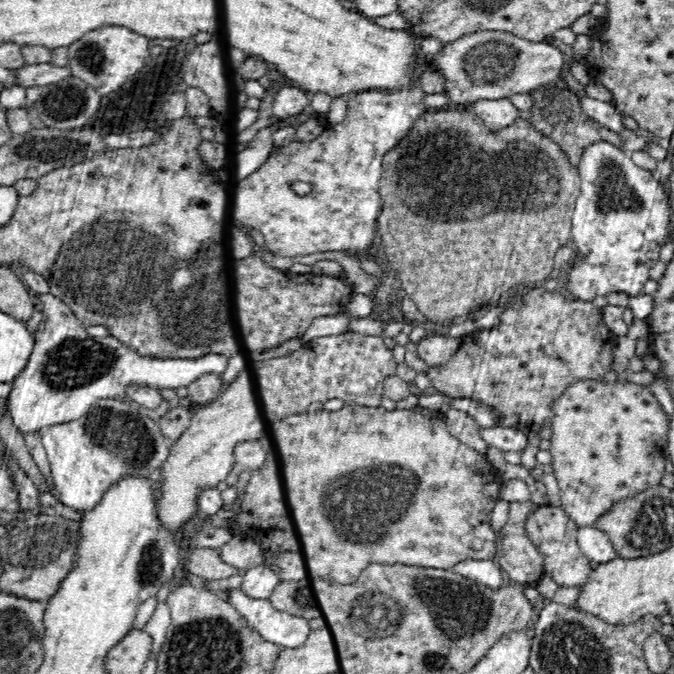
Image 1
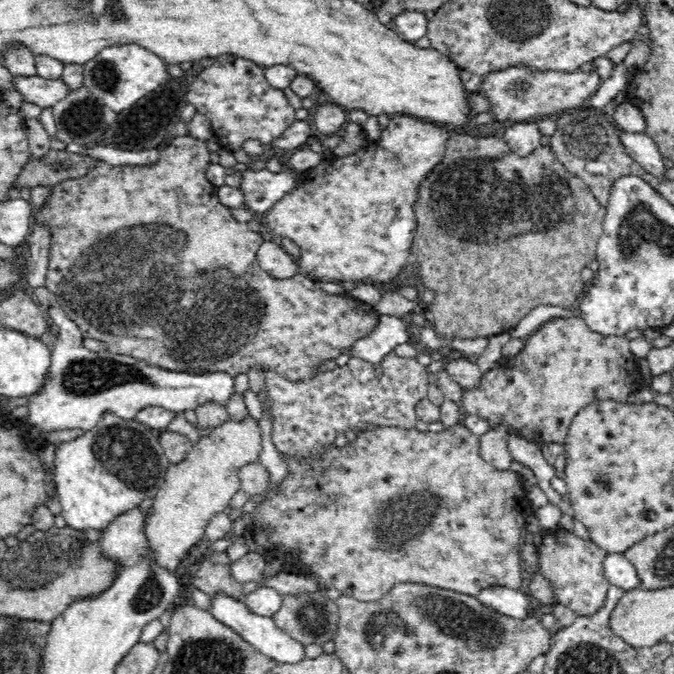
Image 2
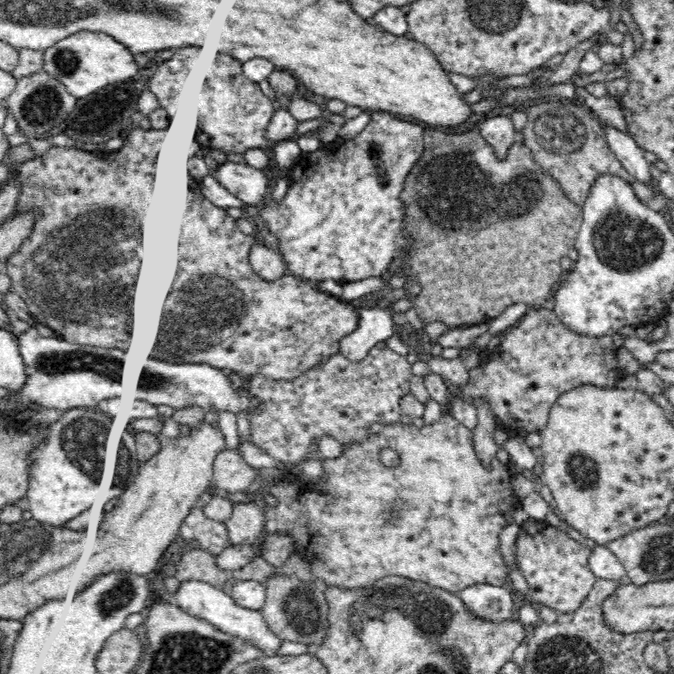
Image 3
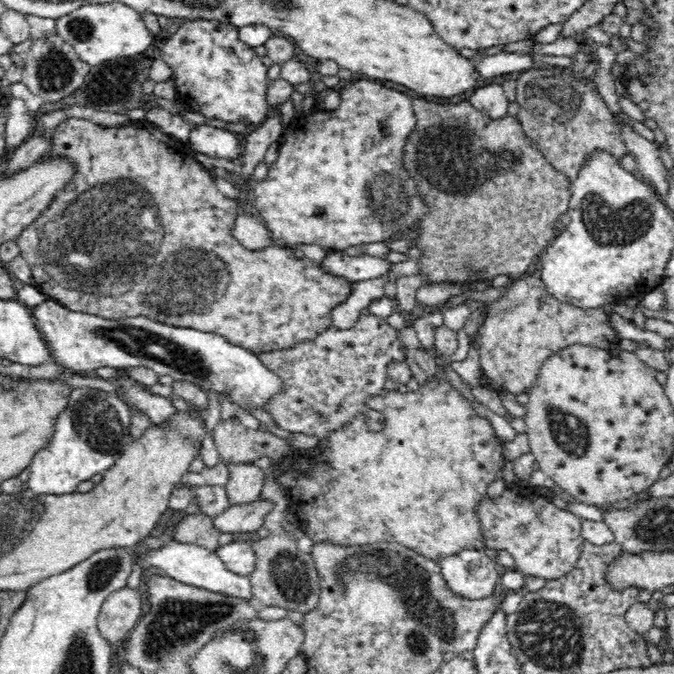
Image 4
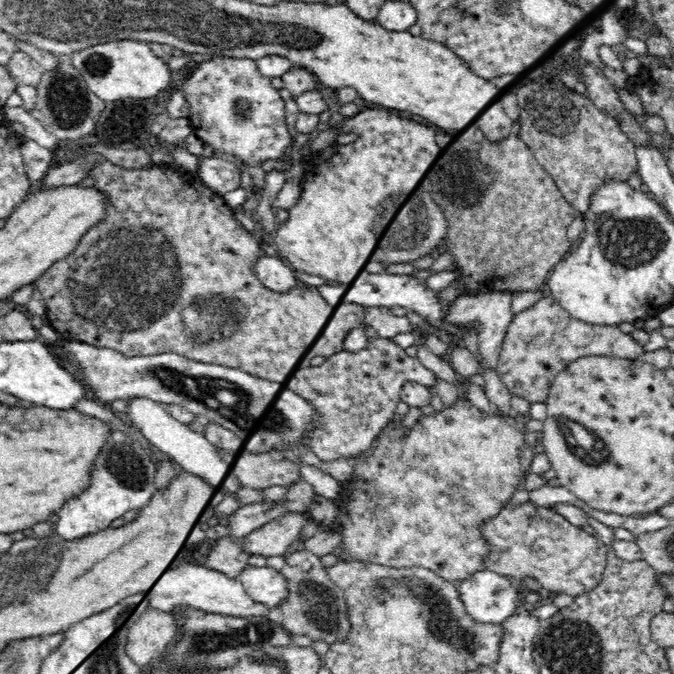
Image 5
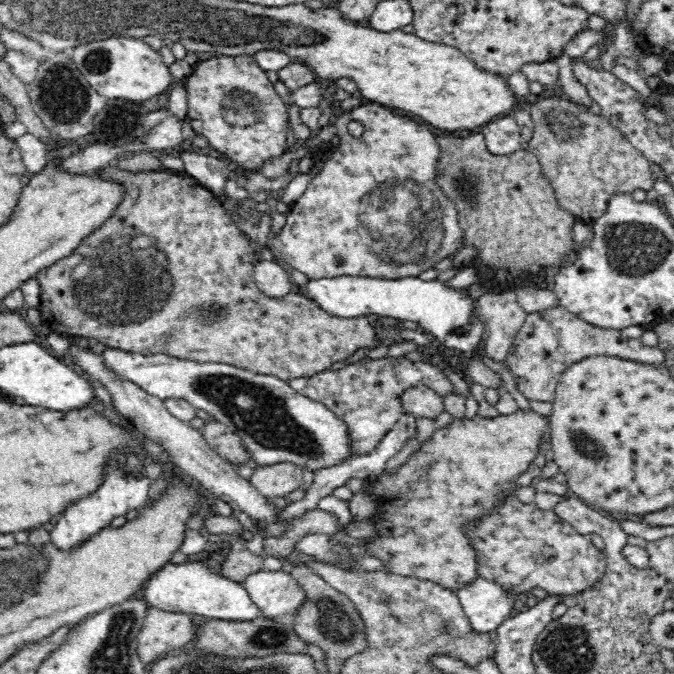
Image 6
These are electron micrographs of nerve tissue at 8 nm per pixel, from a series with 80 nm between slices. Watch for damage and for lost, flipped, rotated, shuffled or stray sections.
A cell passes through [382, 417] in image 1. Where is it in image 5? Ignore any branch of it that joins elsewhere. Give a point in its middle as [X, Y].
[417, 503]

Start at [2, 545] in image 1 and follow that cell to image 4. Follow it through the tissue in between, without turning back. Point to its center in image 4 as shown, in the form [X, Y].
[8, 544]

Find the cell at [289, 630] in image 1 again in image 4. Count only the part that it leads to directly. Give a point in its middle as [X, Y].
[191, 564]

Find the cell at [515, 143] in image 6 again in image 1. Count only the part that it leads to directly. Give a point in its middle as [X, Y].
[498, 114]

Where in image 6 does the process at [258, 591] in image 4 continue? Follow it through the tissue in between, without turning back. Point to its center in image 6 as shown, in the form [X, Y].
[328, 619]

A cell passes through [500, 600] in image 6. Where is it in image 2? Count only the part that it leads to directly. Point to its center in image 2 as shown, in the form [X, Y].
[510, 603]

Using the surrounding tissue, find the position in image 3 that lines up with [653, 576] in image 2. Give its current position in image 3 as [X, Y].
[633, 567]

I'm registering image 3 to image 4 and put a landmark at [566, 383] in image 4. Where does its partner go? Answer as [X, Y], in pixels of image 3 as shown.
[578, 419]

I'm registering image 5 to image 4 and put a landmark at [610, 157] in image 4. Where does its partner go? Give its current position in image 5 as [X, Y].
[616, 167]

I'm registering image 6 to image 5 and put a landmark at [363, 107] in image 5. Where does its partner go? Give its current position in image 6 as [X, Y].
[357, 102]

